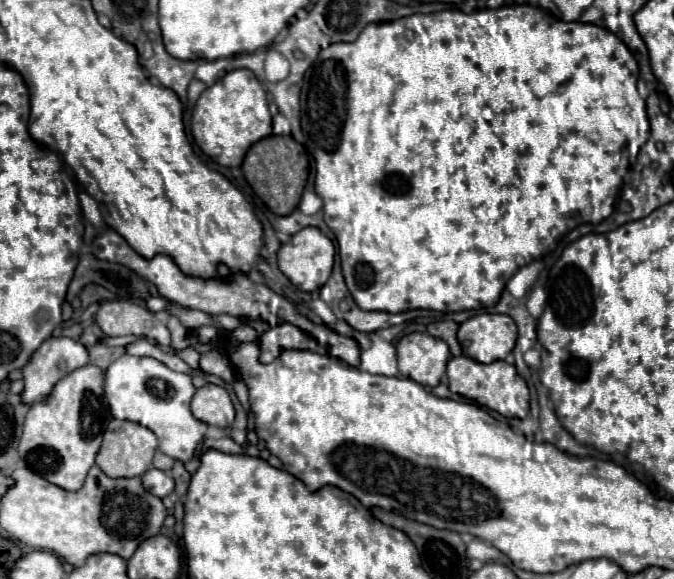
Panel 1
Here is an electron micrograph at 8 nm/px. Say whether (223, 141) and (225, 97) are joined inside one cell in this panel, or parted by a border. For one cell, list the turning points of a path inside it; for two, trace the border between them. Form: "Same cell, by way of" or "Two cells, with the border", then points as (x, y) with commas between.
Same cell, by way of (227, 139), (217, 122)

